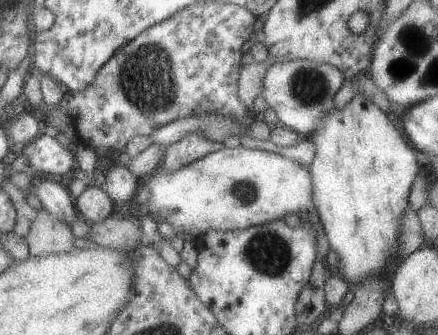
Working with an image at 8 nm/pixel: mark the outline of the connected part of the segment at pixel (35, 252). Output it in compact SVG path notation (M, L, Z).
M37 211L36 218L31 222L29 232L24 237L29 247L30 256L58 255L76 251L68 224L52 217L52 214Z

